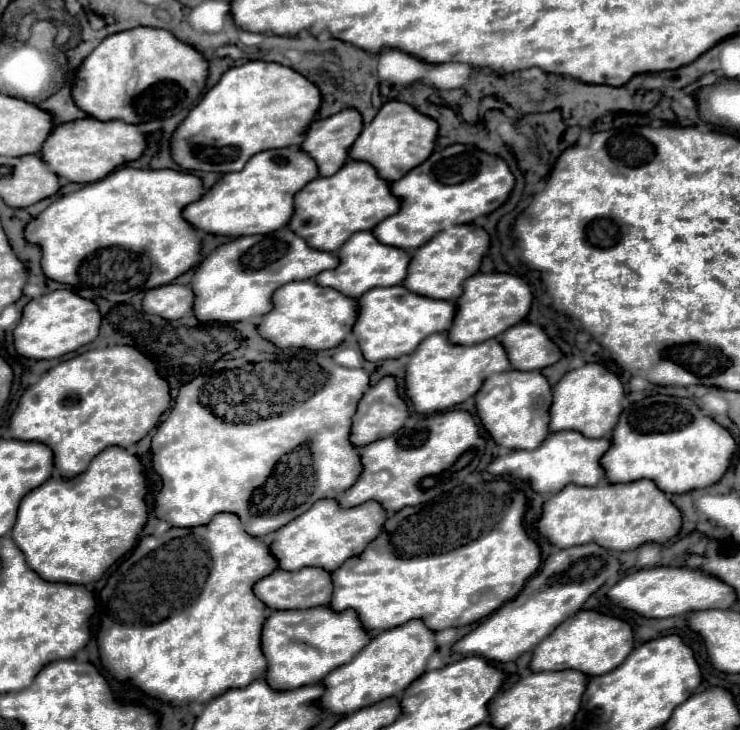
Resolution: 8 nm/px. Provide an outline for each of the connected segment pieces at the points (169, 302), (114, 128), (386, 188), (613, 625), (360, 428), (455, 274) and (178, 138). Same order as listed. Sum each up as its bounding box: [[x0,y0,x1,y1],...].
[[142,284,194,320],[42,118,148,182],[288,160,400,252],[530,610,634,676],[350,376,410,446],[402,224,490,302],[172,62,322,172]]

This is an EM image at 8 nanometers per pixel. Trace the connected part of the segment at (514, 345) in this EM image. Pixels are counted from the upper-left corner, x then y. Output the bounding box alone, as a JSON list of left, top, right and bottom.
[502,322,562,370]

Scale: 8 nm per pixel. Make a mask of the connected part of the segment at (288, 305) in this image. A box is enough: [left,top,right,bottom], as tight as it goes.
[258,280,358,350]

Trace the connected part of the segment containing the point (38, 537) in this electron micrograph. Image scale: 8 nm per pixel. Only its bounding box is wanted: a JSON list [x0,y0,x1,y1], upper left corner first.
[12,446,154,584]

